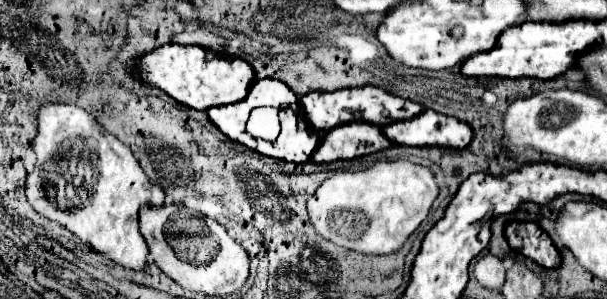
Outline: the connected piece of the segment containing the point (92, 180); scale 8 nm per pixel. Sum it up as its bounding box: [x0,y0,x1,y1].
[26,104,164,270]

